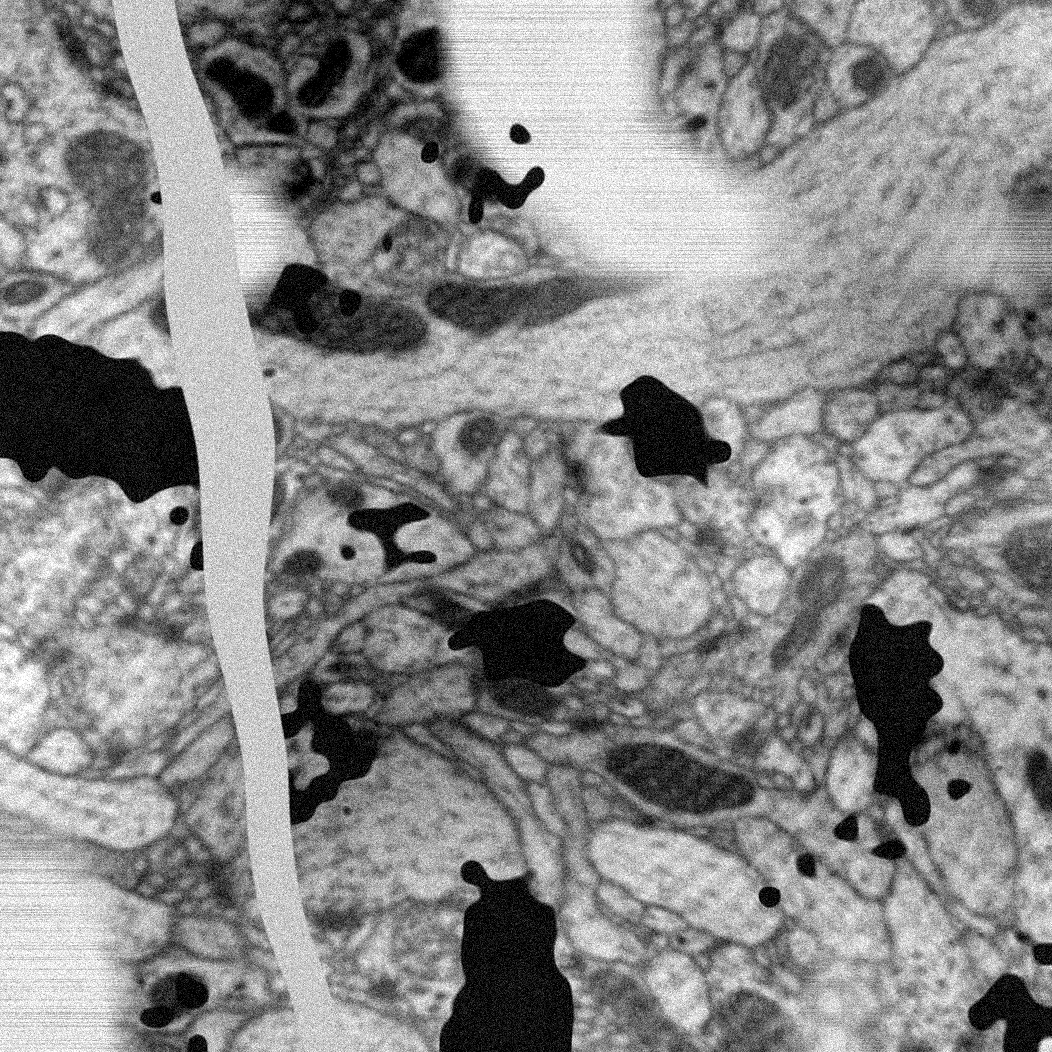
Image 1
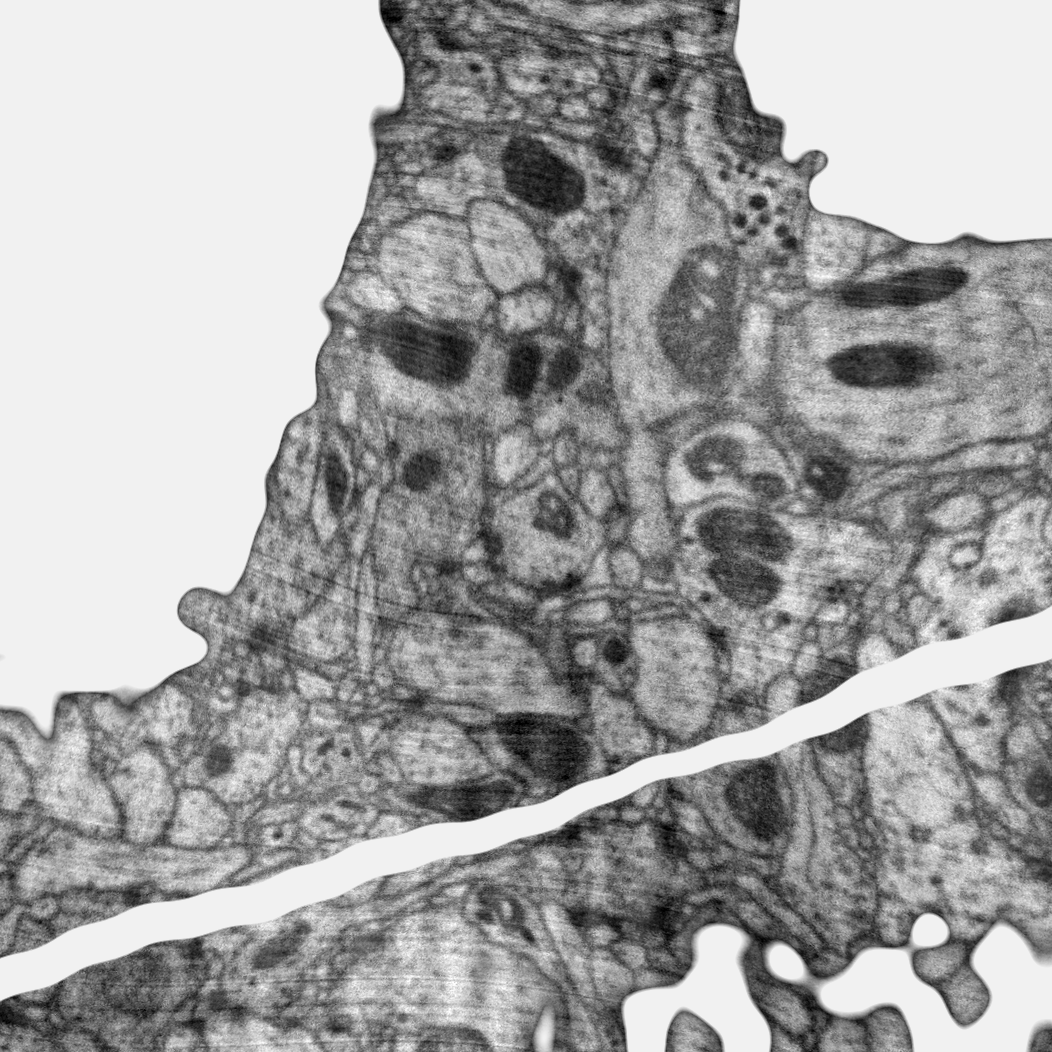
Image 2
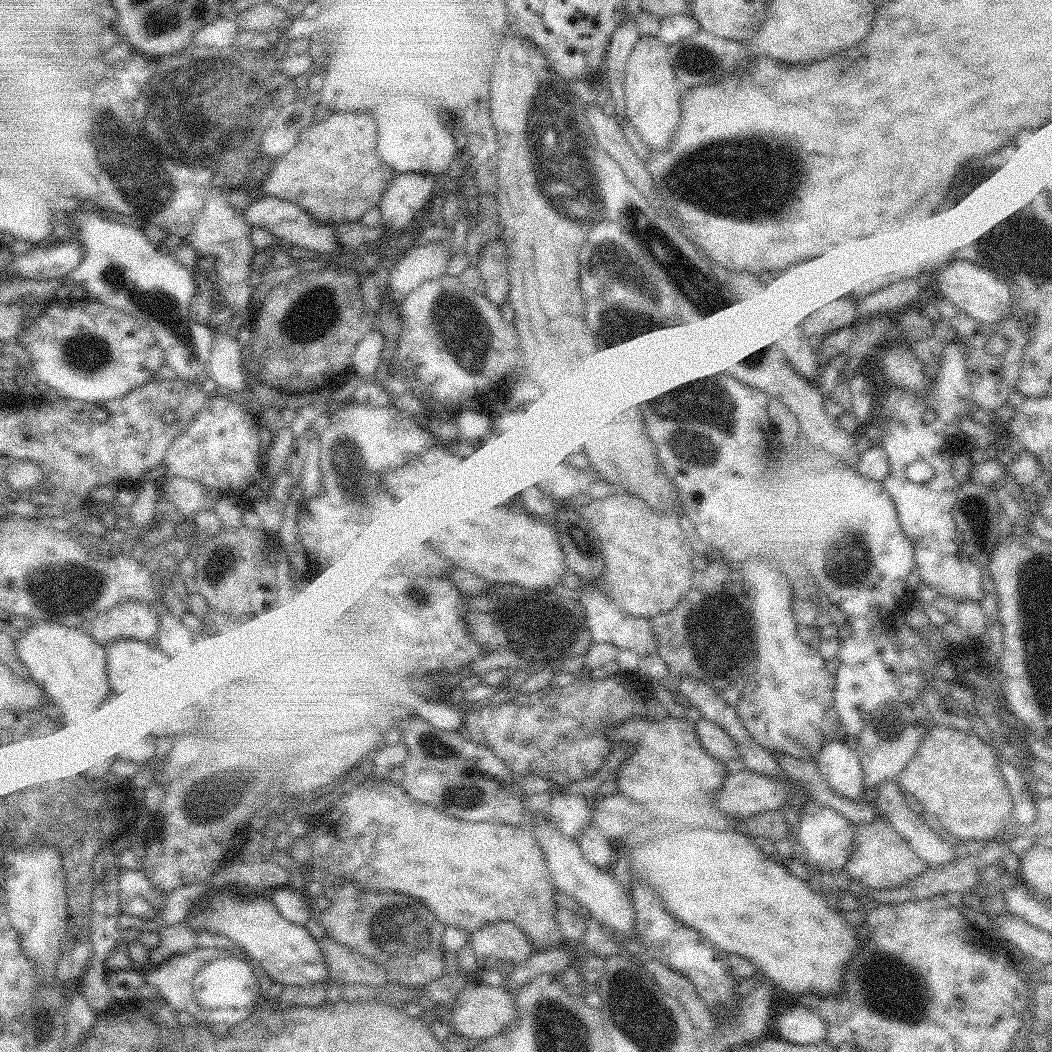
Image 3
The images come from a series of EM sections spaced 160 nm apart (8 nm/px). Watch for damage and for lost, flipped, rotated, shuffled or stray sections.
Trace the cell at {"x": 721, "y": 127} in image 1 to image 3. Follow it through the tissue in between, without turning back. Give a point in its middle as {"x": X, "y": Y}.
{"x": 650, "y": 97}

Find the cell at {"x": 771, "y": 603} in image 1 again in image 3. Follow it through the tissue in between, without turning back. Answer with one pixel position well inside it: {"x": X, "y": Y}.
{"x": 790, "y": 701}

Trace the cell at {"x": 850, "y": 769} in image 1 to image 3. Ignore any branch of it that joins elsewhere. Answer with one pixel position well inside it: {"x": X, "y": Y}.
{"x": 839, "y": 766}

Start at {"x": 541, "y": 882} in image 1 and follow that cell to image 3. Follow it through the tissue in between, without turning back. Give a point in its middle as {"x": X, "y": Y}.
{"x": 501, "y": 942}

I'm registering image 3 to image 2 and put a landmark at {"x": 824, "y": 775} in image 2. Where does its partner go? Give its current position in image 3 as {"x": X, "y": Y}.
{"x": 786, "y": 586}

